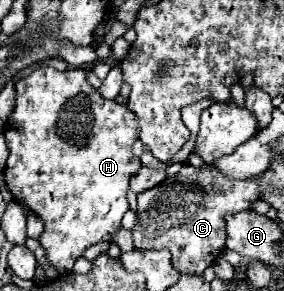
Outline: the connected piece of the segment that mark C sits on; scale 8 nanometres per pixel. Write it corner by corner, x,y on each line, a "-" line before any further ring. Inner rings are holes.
182,164
180,172
176,176
166,178
162,184
158,184
156,188
150,188
148,192
140,192
138,194
138,218
136,218
136,226
132,228
132,238
134,238
134,248
138,250
170,250
172,254
172,266
178,272
190,272
190,274
202,274
206,270
206,266
214,264
218,260
218,256
224,252
224,240
226,240
226,232
224,232
224,216
232,214
232,212
248,212
252,210
250,206
254,202
258,202
262,198
262,190
256,178
244,178
244,180
228,180
226,176
222,176
222,172
218,168
212,166
202,166
196,168
192,164

